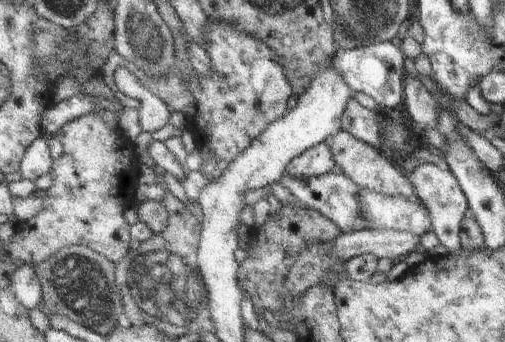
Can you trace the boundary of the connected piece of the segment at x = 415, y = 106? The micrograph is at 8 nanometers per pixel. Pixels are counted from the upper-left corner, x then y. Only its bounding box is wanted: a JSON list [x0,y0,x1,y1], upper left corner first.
[404,72,438,130]

